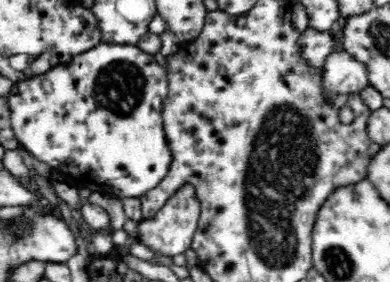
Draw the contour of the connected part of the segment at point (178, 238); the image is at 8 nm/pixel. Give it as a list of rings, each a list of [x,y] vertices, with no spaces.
[[[191,184],[183,185],[175,198],[169,199],[153,219],[137,222],[135,229],[136,242],[145,245],[153,256],[172,257],[191,248],[190,241],[193,237],[199,219],[199,206],[195,199],[195,190]]]

